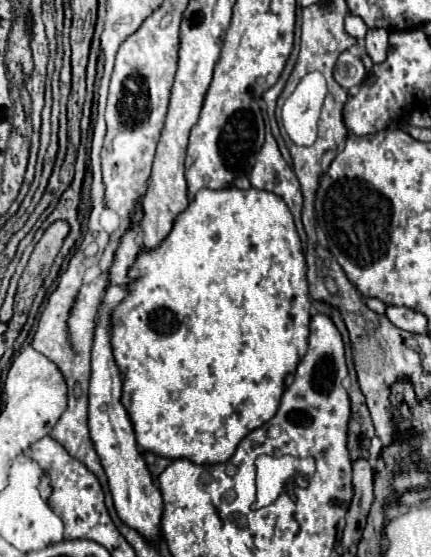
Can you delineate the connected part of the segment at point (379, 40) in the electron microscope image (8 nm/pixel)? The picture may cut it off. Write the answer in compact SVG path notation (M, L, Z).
M375 27L375 29L367 31L367 35L365 35L365 49L371 55L373 63L385 61L385 57L387 57L387 45L389 45L387 35L389 35L389 31L383 29L383 27Z

